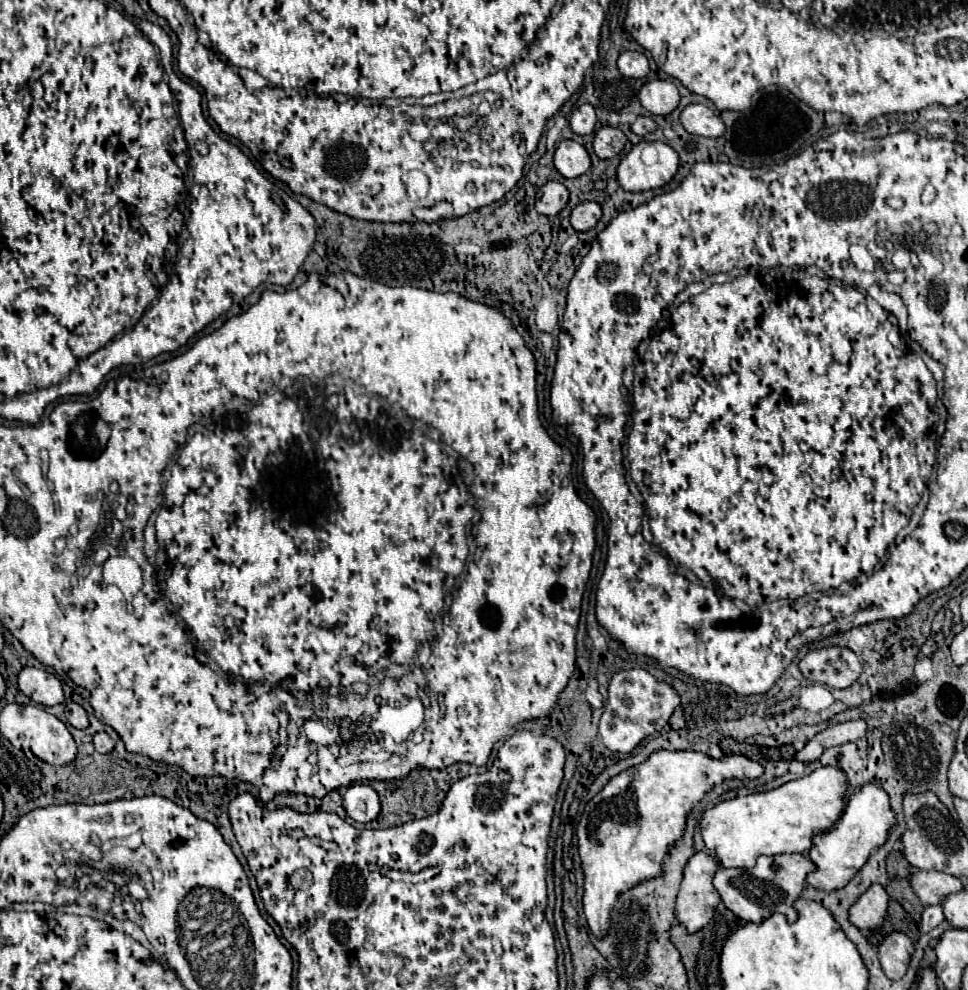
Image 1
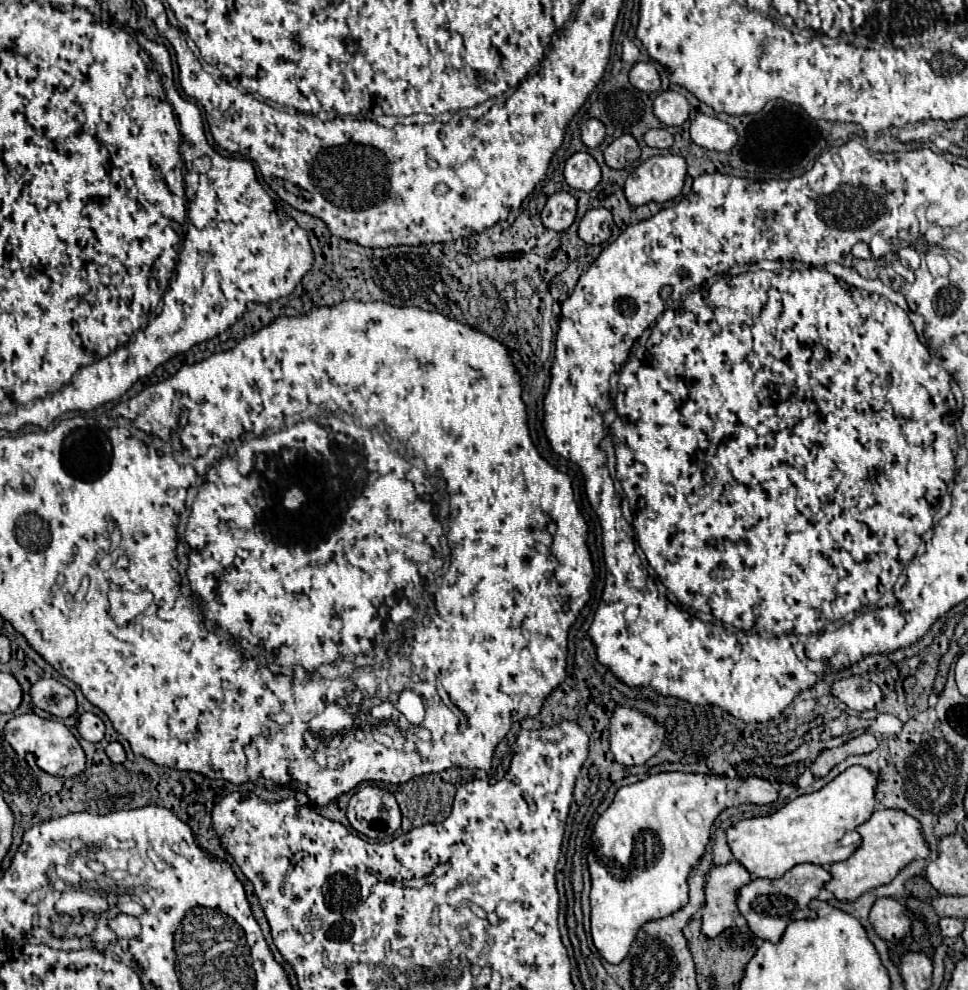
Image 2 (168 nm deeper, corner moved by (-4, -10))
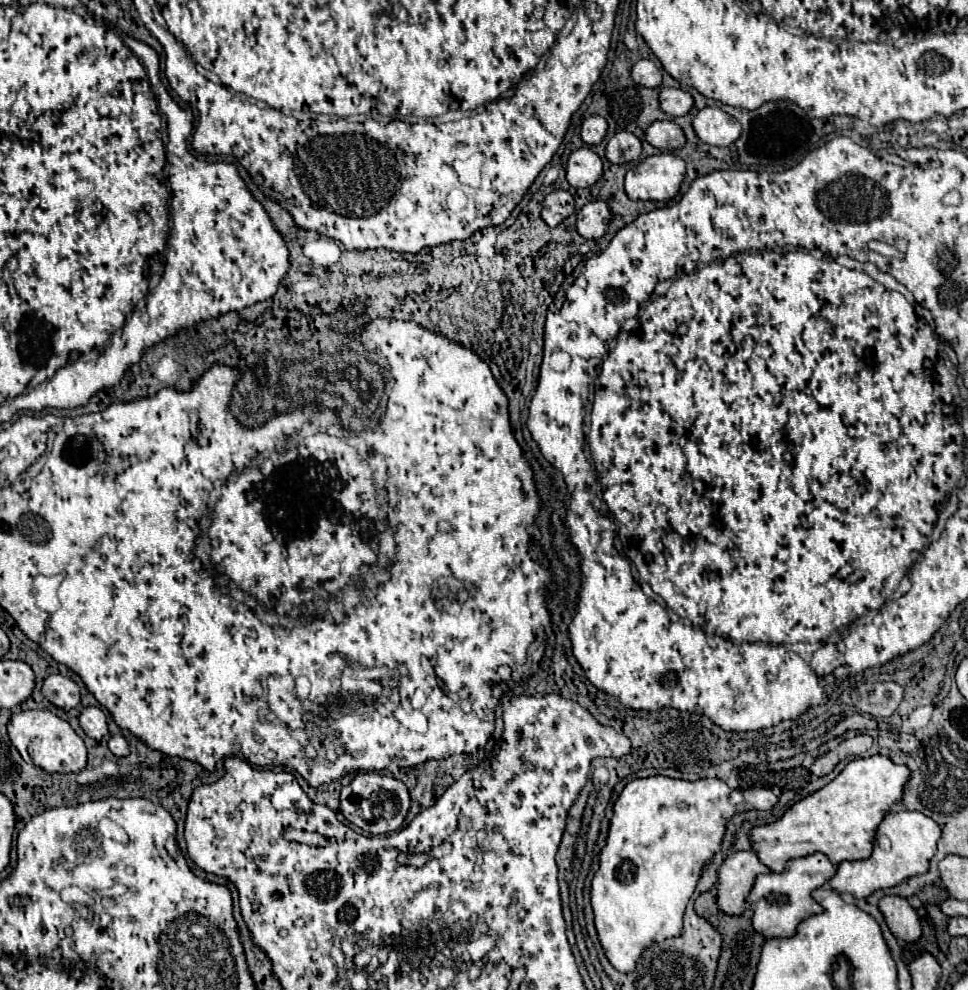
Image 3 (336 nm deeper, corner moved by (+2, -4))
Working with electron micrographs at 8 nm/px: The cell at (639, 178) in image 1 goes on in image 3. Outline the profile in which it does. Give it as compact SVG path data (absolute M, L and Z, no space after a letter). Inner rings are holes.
M659 153L643 159L625 175L629 199L669 201L679 193L685 177L685 161L673 153Z

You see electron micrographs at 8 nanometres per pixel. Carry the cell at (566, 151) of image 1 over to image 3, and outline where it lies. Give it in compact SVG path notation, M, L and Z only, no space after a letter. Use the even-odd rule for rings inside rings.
M581 147L571 153L567 161L567 181L573 187L591 187L603 175L603 163L589 147Z

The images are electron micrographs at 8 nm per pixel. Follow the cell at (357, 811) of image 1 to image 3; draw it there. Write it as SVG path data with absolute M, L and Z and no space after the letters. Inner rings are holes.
M359 773L347 787L341 789L341 813L343 817L363 829L369 835L385 835L401 829L409 811L409 791L407 787L387 775L379 773Z

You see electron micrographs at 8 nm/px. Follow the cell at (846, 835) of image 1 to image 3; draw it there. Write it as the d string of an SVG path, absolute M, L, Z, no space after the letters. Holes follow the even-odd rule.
M897 811L889 813L877 829L875 849L869 859L863 861L843 861L837 867L835 877L829 885L837 893L849 893L855 899L869 897L877 889L889 889L907 881L909 877L929 871L929 861L937 851L937 841L941 837L941 827L927 815L919 811Z

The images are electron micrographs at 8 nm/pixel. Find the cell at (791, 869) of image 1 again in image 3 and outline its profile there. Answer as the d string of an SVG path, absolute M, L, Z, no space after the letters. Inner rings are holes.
M813 853L795 861L787 863L787 869L783 873L769 873L759 875L747 901L753 907L753 927L757 933L771 937L793 937L797 933L797 925L805 921L811 915L823 913L823 907L813 901L811 891L827 883L833 873L837 871L837 865L833 865L823 853Z

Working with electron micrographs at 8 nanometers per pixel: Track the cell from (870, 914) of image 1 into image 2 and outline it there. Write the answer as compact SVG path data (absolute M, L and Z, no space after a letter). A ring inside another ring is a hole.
M879 897L869 913L875 933L885 941L899 941L911 929L911 917L905 905L891 897Z

